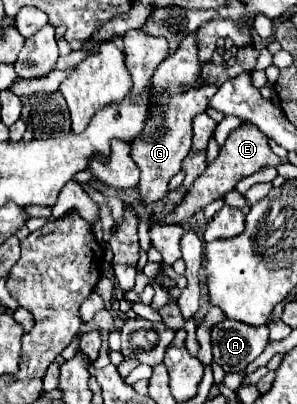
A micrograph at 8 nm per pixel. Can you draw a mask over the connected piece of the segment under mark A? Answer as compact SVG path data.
M237 320L219 322L211 328L213 338L213 360L225 372L241 372L245 370L267 346L269 328L249 326Z

